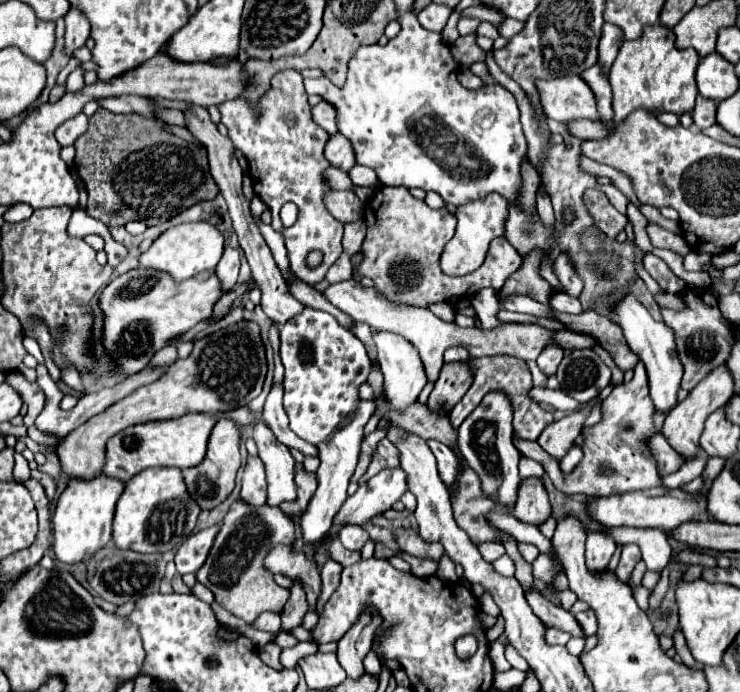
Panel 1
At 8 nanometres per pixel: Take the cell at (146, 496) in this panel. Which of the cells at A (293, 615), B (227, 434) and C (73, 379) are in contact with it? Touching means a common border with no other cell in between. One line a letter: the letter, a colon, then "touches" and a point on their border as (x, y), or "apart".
A: apart
B: touches (189, 492)
C: apart

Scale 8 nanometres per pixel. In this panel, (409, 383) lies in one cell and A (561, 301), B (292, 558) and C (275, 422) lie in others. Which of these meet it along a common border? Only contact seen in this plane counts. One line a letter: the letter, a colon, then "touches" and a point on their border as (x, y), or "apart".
A: apart
B: apart
C: apart

